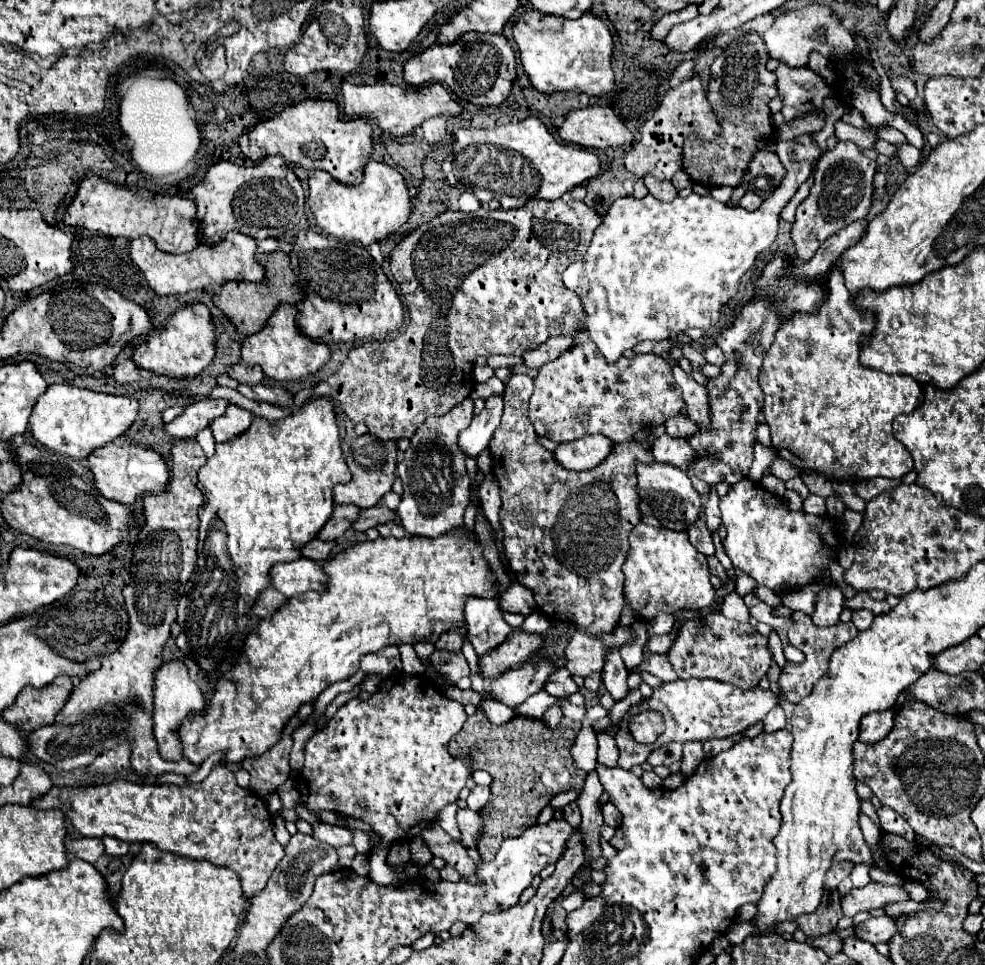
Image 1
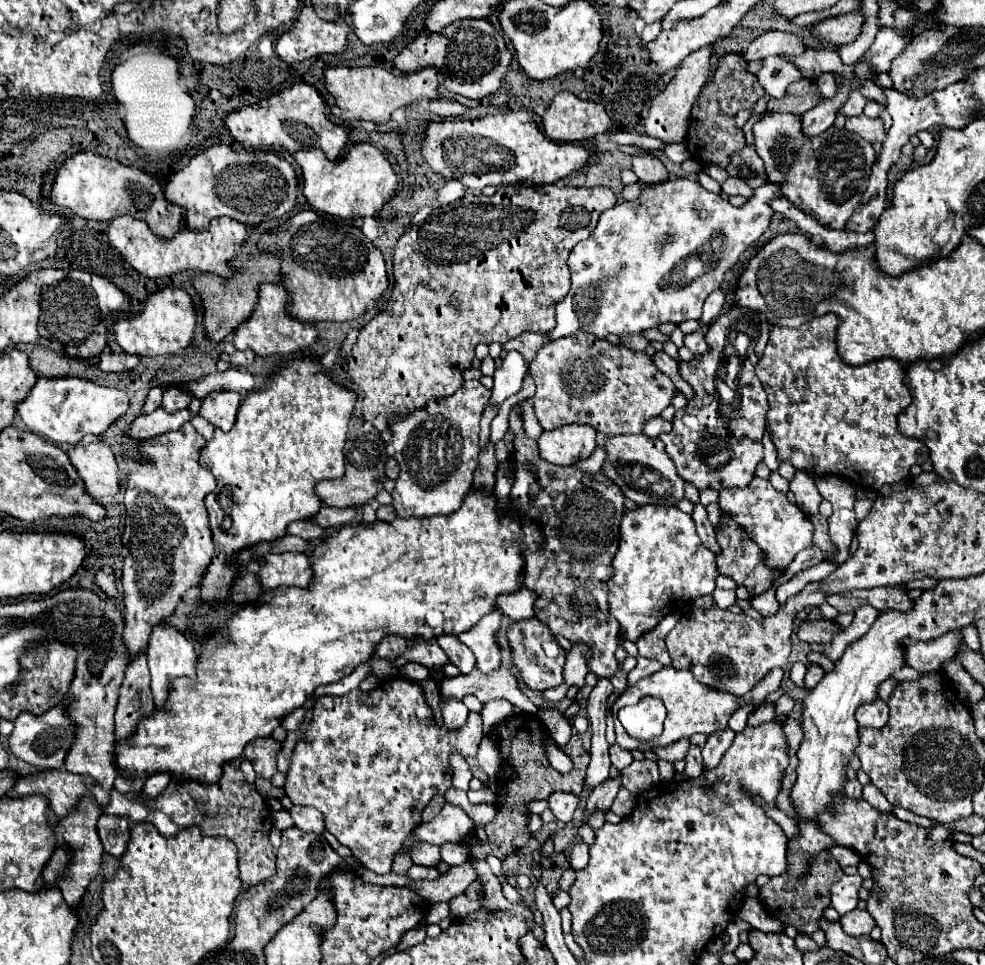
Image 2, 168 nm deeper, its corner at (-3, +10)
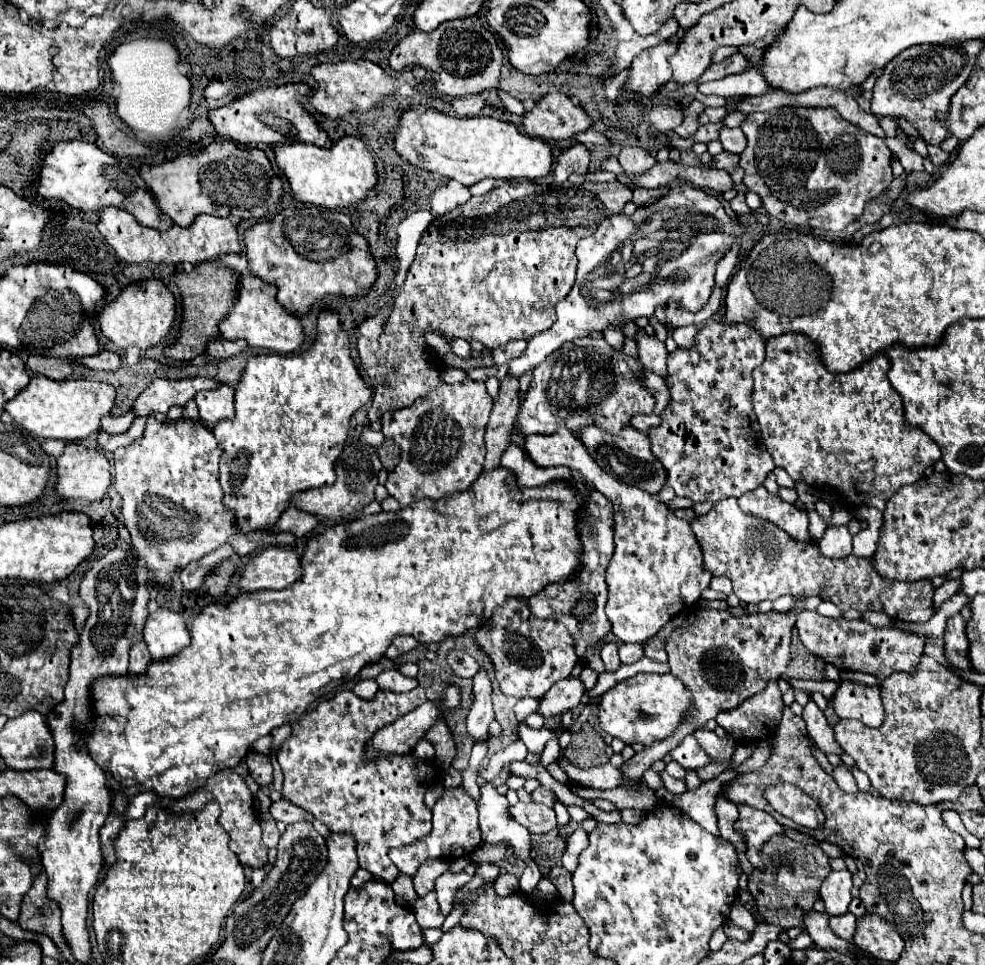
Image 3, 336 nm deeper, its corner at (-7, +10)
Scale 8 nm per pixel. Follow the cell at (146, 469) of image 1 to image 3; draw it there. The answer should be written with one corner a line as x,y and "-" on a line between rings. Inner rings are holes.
67,444
63,454
57,458
57,482
55,492
65,500
99,500
111,486
111,464
107,456
95,448
85,448
81,444

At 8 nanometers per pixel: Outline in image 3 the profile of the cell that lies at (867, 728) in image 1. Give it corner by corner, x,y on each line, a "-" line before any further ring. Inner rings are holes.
839,680
831,702
839,718
855,718
871,728
883,724
885,710
877,684
869,686
859,680

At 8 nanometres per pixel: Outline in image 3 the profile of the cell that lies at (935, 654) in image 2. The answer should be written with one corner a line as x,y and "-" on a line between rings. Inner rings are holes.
817,612
797,614
799,640
811,654
821,656
827,664
837,666
839,670
853,670
873,674
879,680
885,680
893,672
915,670
925,646
925,638
917,634
907,634
895,626
875,628
865,620
845,620
845,618
825,618

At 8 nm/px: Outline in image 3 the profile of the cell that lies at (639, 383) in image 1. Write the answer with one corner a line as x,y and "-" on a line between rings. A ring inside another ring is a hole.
577,338
563,344
533,370
533,380
515,418
517,432
529,436
553,434
559,426
569,430
599,426
609,434
619,434
621,428
629,426
633,414
653,412
653,396
639,386
641,368
643,366
639,366
637,358
611,348
603,338
-
575,348
581,348
581,360
575,356

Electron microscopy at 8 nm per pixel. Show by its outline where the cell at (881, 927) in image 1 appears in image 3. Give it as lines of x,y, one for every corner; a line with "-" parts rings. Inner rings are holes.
847,912
847,914
843,914
843,916
833,916
833,918
829,920
829,928
831,928
833,934
837,934
839,938
851,942
851,940
853,940
853,934
855,934
855,928
857,928
857,918
855,918
851,912

